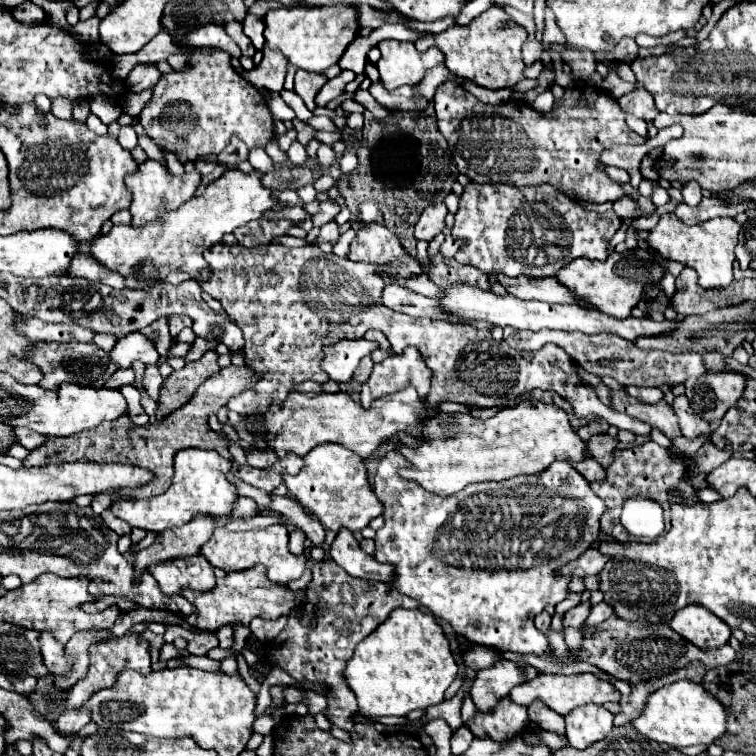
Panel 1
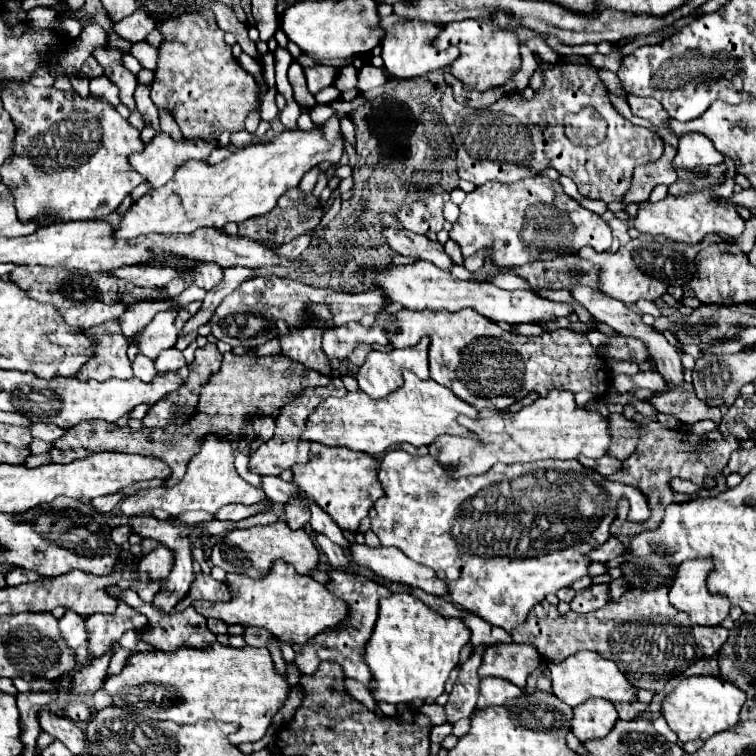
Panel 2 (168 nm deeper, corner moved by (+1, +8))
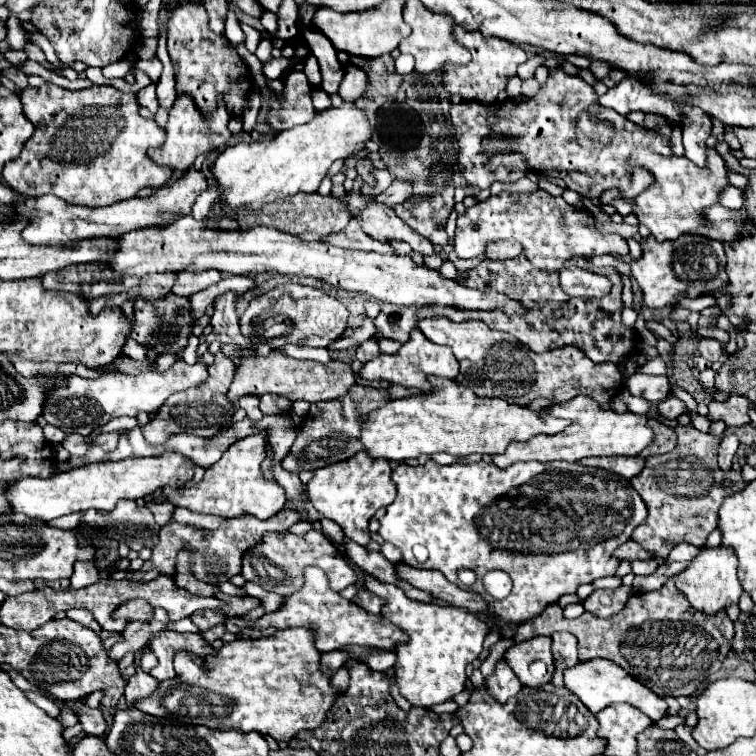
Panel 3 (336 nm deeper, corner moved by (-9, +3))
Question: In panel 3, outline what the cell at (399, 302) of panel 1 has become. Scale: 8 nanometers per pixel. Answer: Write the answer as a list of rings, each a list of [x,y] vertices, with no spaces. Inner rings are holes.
[[[290,283],[290,285],[280,285],[280,287],[274,287],[258,297],[254,297],[248,305],[248,309],[244,311],[244,315],[240,317],[240,327],[242,327],[242,333],[246,337],[250,335],[256,335],[254,329],[250,329],[248,325],[252,325],[252,321],[256,317],[276,317],[276,315],[282,315],[282,317],[296,317],[300,321],[300,329],[292,329],[290,331],[290,343],[296,343],[296,345],[308,345],[308,347],[328,347],[332,341],[336,341],[338,337],[344,335],[346,331],[346,321],[350,317],[350,311],[348,307],[344,307],[344,303],[336,297],[330,297],[326,295],[324,291],[320,289],[314,289],[314,287],[304,287],[304,285],[296,285],[296,283]]]

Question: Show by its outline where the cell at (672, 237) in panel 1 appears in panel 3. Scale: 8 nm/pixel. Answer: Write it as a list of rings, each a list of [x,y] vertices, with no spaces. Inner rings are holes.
[[[638,149],[632,155],[630,163],[634,167],[644,167],[656,177],[654,185],[644,189],[636,197],[632,207],[638,221],[650,229],[656,241],[678,239],[680,235],[688,235],[700,225],[706,225],[702,211],[714,203],[720,203],[720,193],[730,185],[730,181],[726,179],[726,163],[716,151],[710,151],[710,169],[698,169],[686,157],[664,157],[650,149]]]

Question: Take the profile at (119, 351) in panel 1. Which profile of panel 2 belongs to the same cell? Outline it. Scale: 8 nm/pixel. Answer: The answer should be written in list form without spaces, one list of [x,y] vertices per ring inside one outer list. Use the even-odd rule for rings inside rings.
[[[172,306],[166,312],[158,312],[154,320],[146,326],[146,330],[134,338],[134,344],[138,346],[140,354],[156,360],[158,354],[166,348],[172,348],[178,340],[178,330],[174,326],[178,314],[178,306]]]

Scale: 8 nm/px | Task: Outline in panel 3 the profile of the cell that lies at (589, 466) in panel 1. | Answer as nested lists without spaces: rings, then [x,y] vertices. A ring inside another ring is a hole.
[[[606,457],[606,459],[596,459],[596,461],[594,461],[594,467],[598,465],[604,469],[610,469],[610,471],[616,471],[624,479],[632,479],[644,469],[642,457]]]

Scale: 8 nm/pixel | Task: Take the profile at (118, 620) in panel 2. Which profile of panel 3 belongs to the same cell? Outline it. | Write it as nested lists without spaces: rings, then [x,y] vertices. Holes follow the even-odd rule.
[[[130,599],[126,603],[122,603],[114,613],[112,613],[114,619],[122,617],[122,619],[128,619],[128,621],[134,621],[134,619],[140,619],[140,621],[146,621],[146,619],[152,619],[154,617],[154,609],[148,605],[148,601],[144,599]]]

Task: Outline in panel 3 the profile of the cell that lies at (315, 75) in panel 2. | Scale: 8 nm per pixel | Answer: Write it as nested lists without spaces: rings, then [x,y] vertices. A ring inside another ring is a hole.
[[[308,55],[308,59],[304,61],[304,73],[306,73],[310,85],[316,87],[316,89],[320,89],[322,75],[320,75],[320,67],[318,67],[318,61],[316,61],[314,55]]]

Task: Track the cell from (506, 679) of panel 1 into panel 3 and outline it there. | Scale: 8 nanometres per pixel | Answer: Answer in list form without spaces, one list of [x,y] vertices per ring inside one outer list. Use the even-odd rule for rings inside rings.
[[[538,635],[528,641],[512,645],[504,653],[504,661],[518,675],[522,685],[540,687],[550,681],[554,671],[550,643],[552,643],[550,637]]]

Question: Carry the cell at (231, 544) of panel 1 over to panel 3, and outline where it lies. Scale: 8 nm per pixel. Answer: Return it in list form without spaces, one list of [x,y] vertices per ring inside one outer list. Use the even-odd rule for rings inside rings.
[[[312,529],[306,535],[298,537],[292,533],[264,533],[262,541],[252,545],[244,555],[242,555],[242,575],[246,581],[262,585],[266,591],[278,593],[278,595],[290,595],[294,589],[302,587],[302,571],[304,567],[320,567],[326,571],[328,585],[334,591],[340,591],[348,587],[350,583],[356,581],[356,575],[352,567],[346,563],[342,553],[336,549],[334,543],[328,543],[328,539]]]

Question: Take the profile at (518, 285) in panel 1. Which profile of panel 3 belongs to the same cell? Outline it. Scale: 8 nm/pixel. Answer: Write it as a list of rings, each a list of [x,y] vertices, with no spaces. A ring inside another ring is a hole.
[[[658,356],[656,361],[647,361],[645,366],[638,368],[638,371],[653,375],[666,375],[666,364],[661,356]]]

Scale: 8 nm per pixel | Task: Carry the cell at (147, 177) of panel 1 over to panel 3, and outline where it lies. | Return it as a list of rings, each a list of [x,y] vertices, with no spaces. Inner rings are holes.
[[[176,97],[174,101],[174,107],[172,111],[168,113],[170,119],[168,119],[168,125],[166,125],[166,141],[160,149],[150,149],[148,151],[148,157],[152,161],[156,161],[158,165],[164,165],[164,167],[170,167],[174,173],[176,171],[184,171],[184,169],[190,169],[194,159],[206,151],[212,151],[214,145],[222,147],[226,145],[226,135],[230,133],[228,131],[228,121],[230,121],[230,115],[226,113],[226,109],[222,109],[222,105],[218,107],[218,111],[214,113],[212,119],[204,119],[202,115],[198,115],[196,111],[196,105],[194,101],[190,101],[190,97]]]

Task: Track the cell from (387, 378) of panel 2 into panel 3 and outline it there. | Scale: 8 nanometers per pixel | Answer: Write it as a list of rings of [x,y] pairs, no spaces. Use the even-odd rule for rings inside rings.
[[[414,329],[410,333],[410,341],[408,345],[402,345],[398,353],[394,355],[384,355],[380,353],[376,359],[368,361],[362,365],[360,375],[368,381],[388,381],[390,385],[402,385],[408,389],[420,389],[426,391],[430,389],[426,375],[438,375],[438,377],[448,377],[448,379],[456,379],[458,375],[458,361],[452,355],[452,349],[446,345],[436,345],[432,341],[428,341],[418,329]]]

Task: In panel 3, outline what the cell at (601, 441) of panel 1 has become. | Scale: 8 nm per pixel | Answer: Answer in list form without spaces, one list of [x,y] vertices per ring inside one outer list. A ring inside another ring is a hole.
[[[648,419],[648,427],[654,431],[654,441],[646,449],[646,453],[642,453],[644,457],[666,453],[666,451],[676,447],[676,433],[670,427],[666,427],[664,423],[658,423],[656,419]]]

